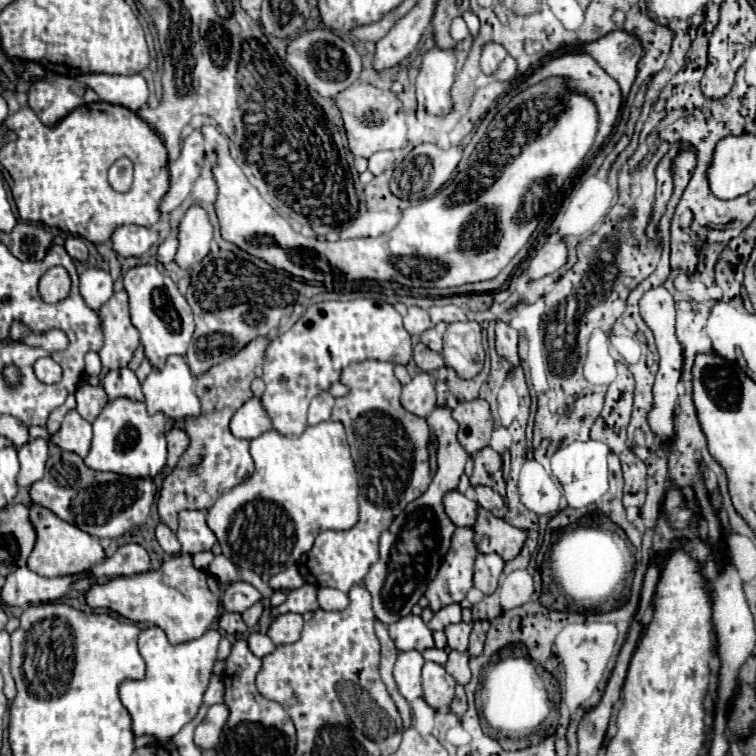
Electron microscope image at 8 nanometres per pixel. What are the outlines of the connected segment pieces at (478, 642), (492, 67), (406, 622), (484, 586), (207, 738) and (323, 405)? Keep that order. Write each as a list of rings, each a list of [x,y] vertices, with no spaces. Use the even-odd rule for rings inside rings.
[[[475,622],[471,630],[471,638],[469,638],[469,648],[467,648],[469,654],[479,656],[483,652],[483,642],[485,642],[485,632],[481,628],[481,622]]]
[[[487,42],[481,50],[481,70],[489,76],[493,76],[493,72],[497,70],[499,62],[507,56],[505,48],[501,48],[501,44],[497,42]]]
[[[409,614],[389,626],[389,636],[399,650],[417,650],[433,648],[433,636],[421,616]]]
[[[479,554],[475,560],[475,586],[483,594],[493,594],[499,582],[499,576],[503,572],[505,560],[501,556],[493,554]]]
[[[215,704],[207,710],[205,720],[195,728],[195,744],[203,750],[215,748],[221,736],[221,730],[229,718],[229,708],[225,704]]]
[[[321,392],[319,396],[315,396],[309,406],[309,424],[313,426],[313,424],[329,420],[333,404],[335,404],[335,398],[329,392]]]

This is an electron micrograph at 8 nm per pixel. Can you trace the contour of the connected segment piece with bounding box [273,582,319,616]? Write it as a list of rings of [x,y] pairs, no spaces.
[[[305,582],[301,588],[291,590],[287,600],[281,606],[273,608],[273,616],[285,614],[285,612],[305,614],[305,612],[315,612],[317,608],[319,608],[319,604],[317,604],[317,586]]]

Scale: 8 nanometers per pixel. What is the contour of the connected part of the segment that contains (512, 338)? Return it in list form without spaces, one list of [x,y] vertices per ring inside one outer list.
[[[497,320],[495,322],[495,346],[497,346],[497,354],[503,354],[505,360],[509,362],[509,366],[517,366],[519,364],[519,356],[517,356],[517,330],[513,330],[509,324]]]

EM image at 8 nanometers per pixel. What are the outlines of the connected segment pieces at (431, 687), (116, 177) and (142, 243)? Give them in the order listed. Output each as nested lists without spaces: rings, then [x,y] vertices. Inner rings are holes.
[[[425,662],[423,666],[423,698],[435,710],[449,706],[455,698],[455,680],[441,664]]]
[[[117,160],[109,168],[109,184],[115,192],[127,192],[133,182],[133,166],[129,160]]]
[[[121,226],[113,232],[111,242],[113,242],[113,250],[119,256],[141,256],[145,254],[155,242],[157,242],[159,234],[151,228],[143,228],[143,226]]]

